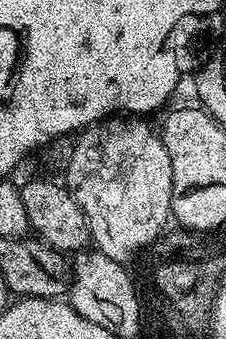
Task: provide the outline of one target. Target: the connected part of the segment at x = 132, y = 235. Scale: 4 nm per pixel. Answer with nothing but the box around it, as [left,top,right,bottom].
[66,121,172,264]

